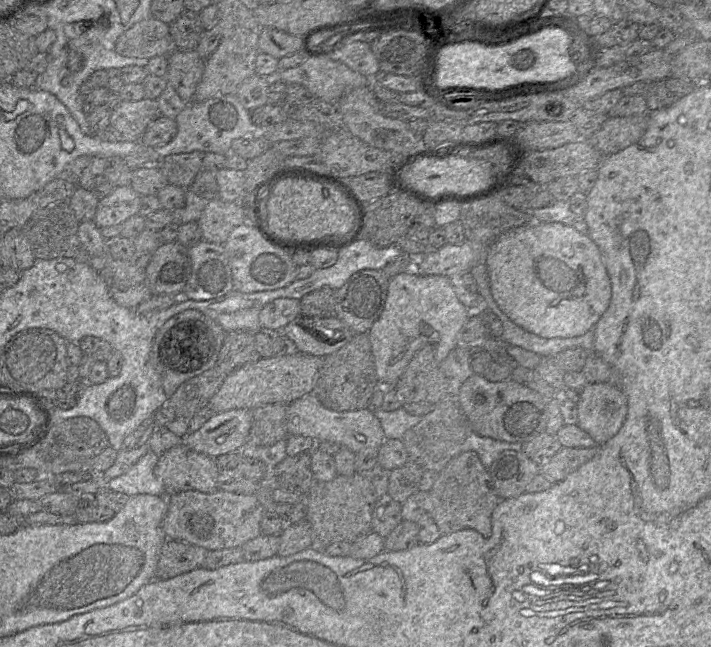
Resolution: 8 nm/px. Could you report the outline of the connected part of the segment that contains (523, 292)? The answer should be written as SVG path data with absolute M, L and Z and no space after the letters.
M533 222L510 229L485 249L485 265L499 309L516 325L542 338L585 334L611 300L611 282L599 248L572 226Z

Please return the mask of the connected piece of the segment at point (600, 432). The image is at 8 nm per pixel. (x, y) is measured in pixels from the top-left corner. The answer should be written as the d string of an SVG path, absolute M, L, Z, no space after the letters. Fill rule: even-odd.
M590 383L580 392L576 403L579 428L601 445L621 429L628 412L627 398L622 390L610 383ZM618 406L618 416L614 407Z

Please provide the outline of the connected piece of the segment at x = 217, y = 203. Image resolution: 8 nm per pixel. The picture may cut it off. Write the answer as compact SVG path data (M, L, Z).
M213 199L206 203L197 225L201 241L223 245L233 229L245 222L244 210L238 202Z

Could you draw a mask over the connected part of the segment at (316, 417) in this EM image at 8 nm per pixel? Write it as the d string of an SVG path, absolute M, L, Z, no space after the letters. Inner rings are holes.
M310 394L287 405L286 426L288 435L307 436L317 442L334 442L358 453L367 448L379 448L386 440L380 421L368 409L336 412L324 407Z

